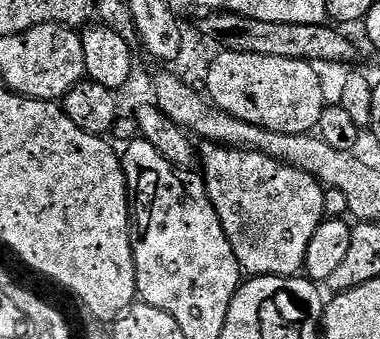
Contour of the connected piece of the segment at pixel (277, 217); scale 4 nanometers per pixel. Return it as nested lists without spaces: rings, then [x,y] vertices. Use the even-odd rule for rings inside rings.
[[[224,146],[202,147],[199,168],[211,198],[211,206],[215,206],[215,214],[219,214],[227,242],[231,242],[231,250],[235,250],[235,258],[241,263],[242,269],[250,277],[298,275],[305,266],[307,242],[311,242],[311,234],[315,234],[322,220],[326,219],[323,210],[325,188],[321,181],[262,152],[245,152],[241,148]]]

